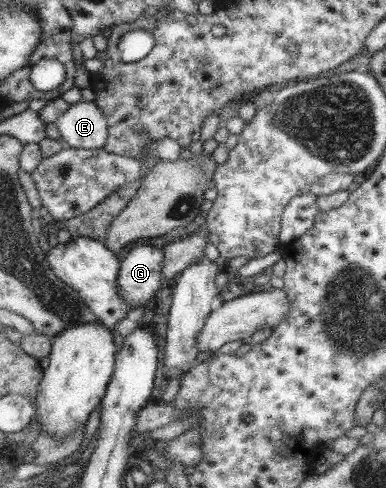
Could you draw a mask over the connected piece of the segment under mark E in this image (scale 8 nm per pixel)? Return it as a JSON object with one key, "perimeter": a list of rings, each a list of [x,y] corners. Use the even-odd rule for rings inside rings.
{"perimeter":[[[92,102],[70,105],[55,124],[60,140],[69,148],[99,150],[108,135],[105,117]]]}

